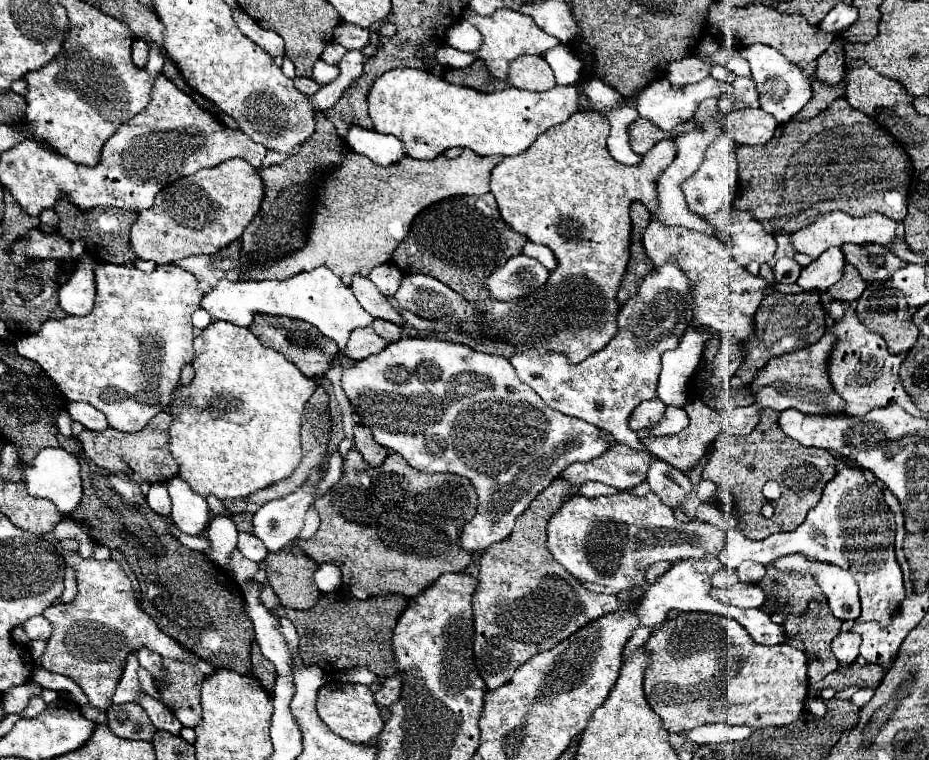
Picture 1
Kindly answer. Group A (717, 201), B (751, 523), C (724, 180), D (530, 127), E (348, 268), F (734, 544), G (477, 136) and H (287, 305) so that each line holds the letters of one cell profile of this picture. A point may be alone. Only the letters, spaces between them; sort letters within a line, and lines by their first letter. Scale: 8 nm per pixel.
A C
B
D G
E
F
H

